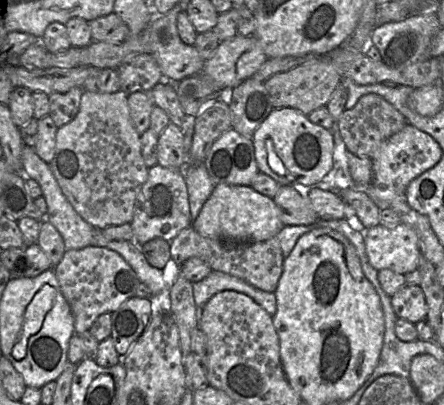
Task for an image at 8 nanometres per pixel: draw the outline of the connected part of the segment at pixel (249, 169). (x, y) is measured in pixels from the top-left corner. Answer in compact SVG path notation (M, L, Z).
M233 128L224 132L204 159L207 172L217 184L250 186L259 172L251 138Z

